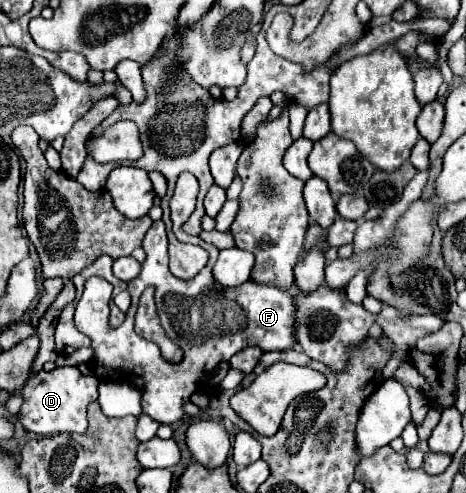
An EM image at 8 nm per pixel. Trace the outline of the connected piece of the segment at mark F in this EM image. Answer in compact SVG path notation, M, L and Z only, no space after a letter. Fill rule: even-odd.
M162 220L154 221L143 240L147 260L143 262L139 276L127 286L131 294L131 308L127 310L125 322L117 328L109 326L111 286L103 278L89 278L85 282L83 294L75 307L74 323L77 330L91 338L91 364L95 376L101 380L123 380L135 384L141 390L143 412L161 424L175 424L183 420L183 406L197 392L195 382L201 380L205 374L211 374L219 362L227 362L235 352L247 346L259 346L263 352L289 350L297 344L293 330L295 302L291 300L291 294L287 290L257 284L251 280L247 282L247 286L239 288L221 288L213 284L213 254L217 254L219 250L207 242L199 242L199 246L209 252L207 266L191 280L175 278L167 266L169 254L165 225ZM145 286L155 286L155 302L161 316L161 326L165 328L169 338L177 342L185 352L179 364L165 362L161 350L153 342L147 342L135 334L135 314Z

